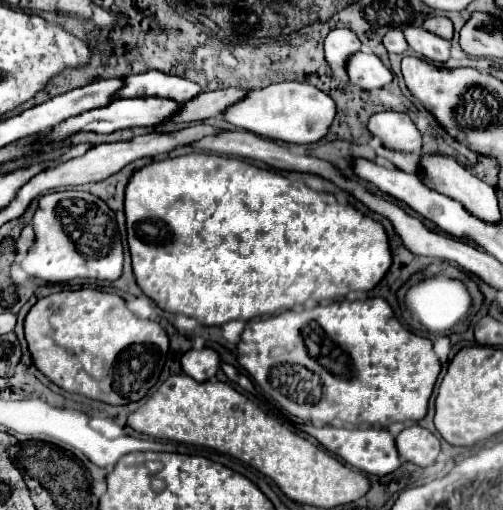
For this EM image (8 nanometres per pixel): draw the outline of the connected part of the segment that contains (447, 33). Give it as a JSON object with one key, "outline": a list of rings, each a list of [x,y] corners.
{"outline":[[[433,16],[433,18],[427,18],[425,24],[423,24],[425,30],[441,36],[441,38],[447,38],[451,40],[453,38],[453,22],[445,16]]]}

